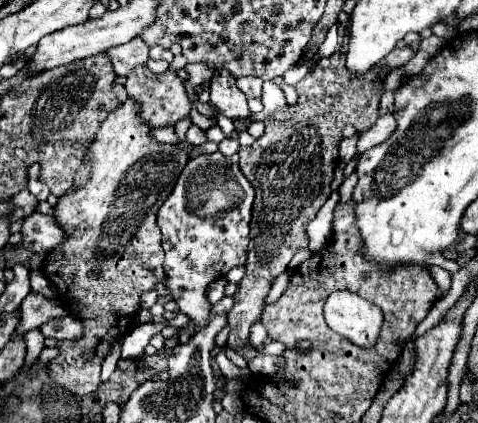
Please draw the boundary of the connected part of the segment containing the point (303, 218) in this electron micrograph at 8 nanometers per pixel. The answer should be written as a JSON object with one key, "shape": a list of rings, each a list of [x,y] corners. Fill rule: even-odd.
{"shape":[[[405,46],[401,50],[395,48],[391,54],[387,54],[387,58],[383,58],[383,62],[379,62],[365,74],[349,72],[345,66],[345,54],[341,50],[325,60],[315,62],[311,66],[309,74],[301,82],[297,82],[299,100],[293,106],[275,110],[269,118],[263,120],[265,122],[263,136],[257,138],[251,146],[239,148],[239,152],[237,152],[239,166],[255,190],[255,202],[253,202],[253,220],[251,220],[249,258],[245,262],[247,272],[239,284],[239,290],[233,294],[235,304],[229,312],[229,326],[231,326],[231,334],[227,340],[229,348],[239,348],[239,346],[249,344],[249,328],[261,316],[261,312],[265,308],[265,296],[267,296],[273,280],[281,272],[287,270],[287,264],[293,258],[293,254],[299,248],[307,246],[305,228],[315,218],[315,214],[319,212],[319,208],[325,204],[325,200],[331,194],[329,184],[333,180],[333,172],[339,162],[339,142],[343,140],[341,130],[346,125],[354,125],[356,131],[361,132],[375,124],[375,120],[379,118],[379,100],[383,94],[383,80],[387,78],[387,74],[393,68],[399,68],[405,62],[409,62],[411,56],[415,56],[413,48],[409,48],[409,46]],[[285,110],[291,110],[291,118],[285,116]]]}

